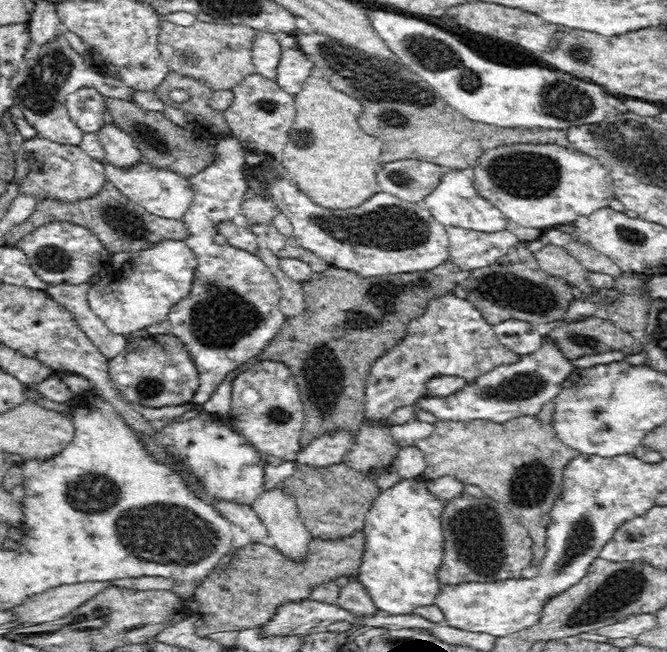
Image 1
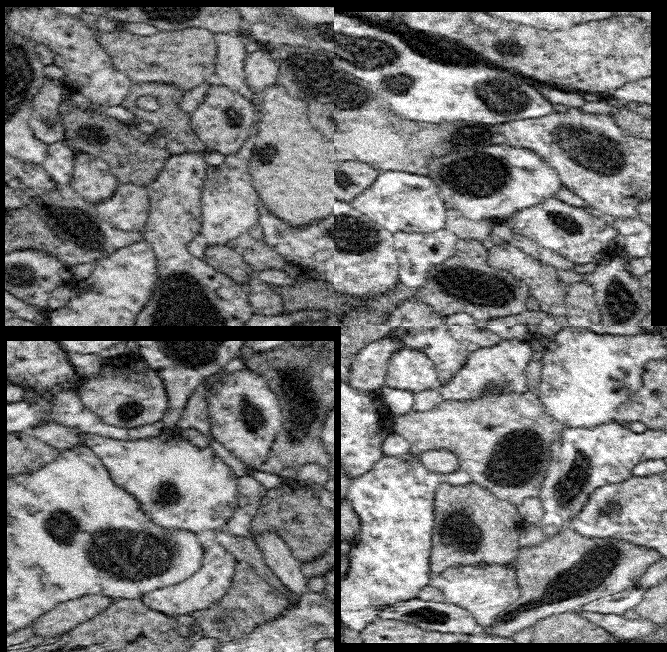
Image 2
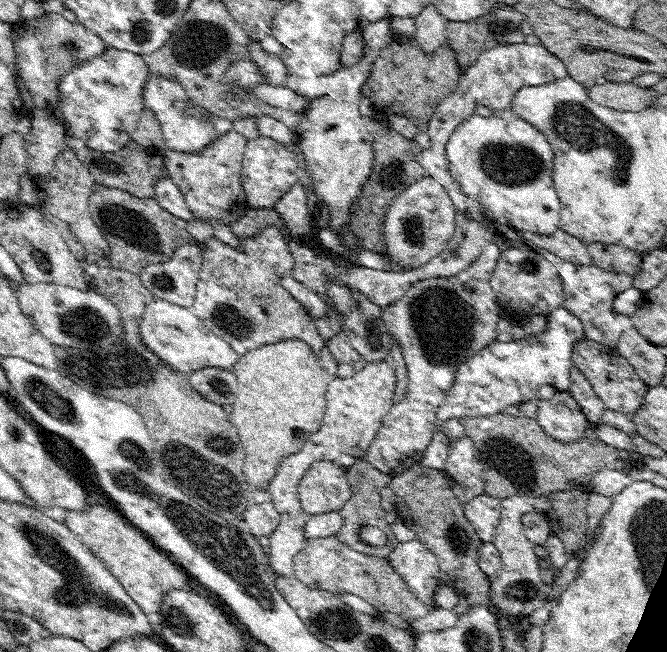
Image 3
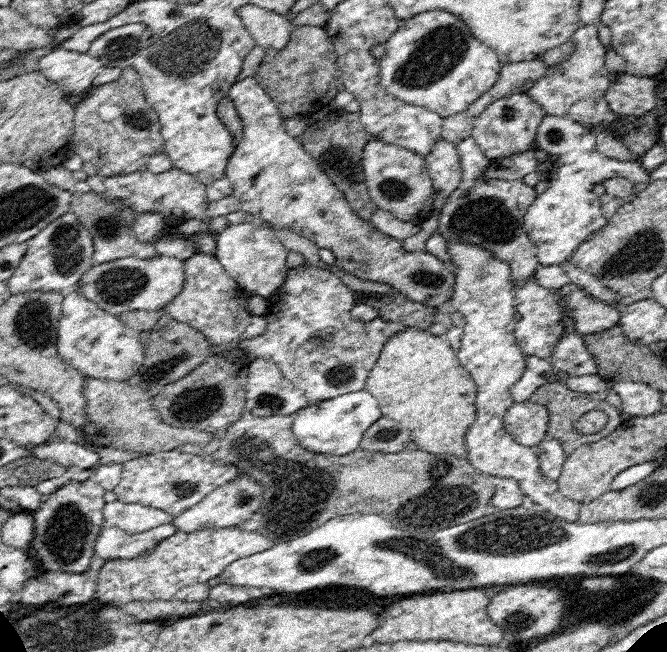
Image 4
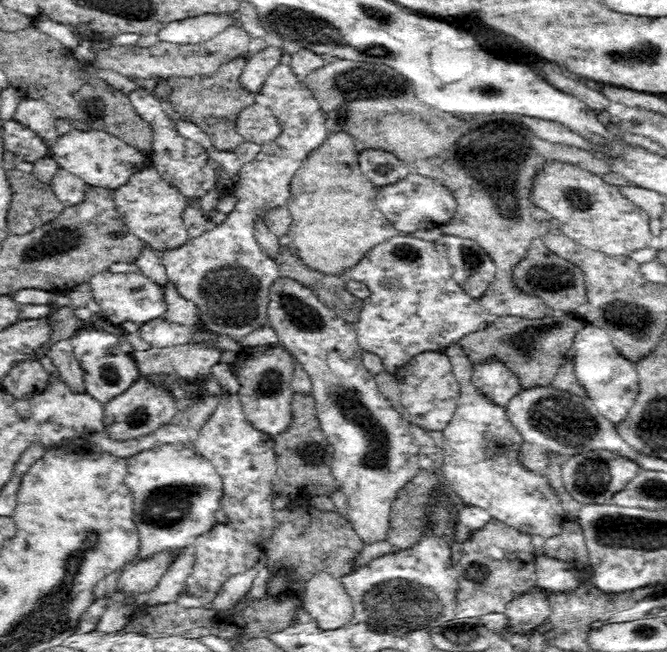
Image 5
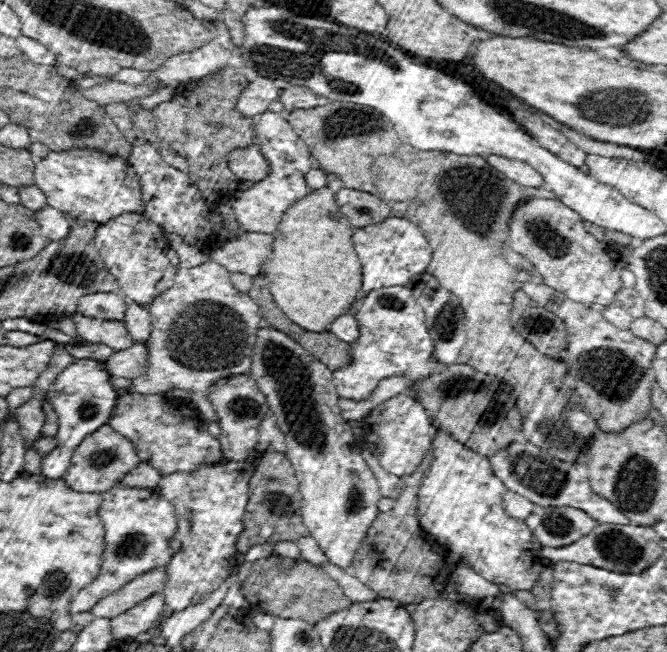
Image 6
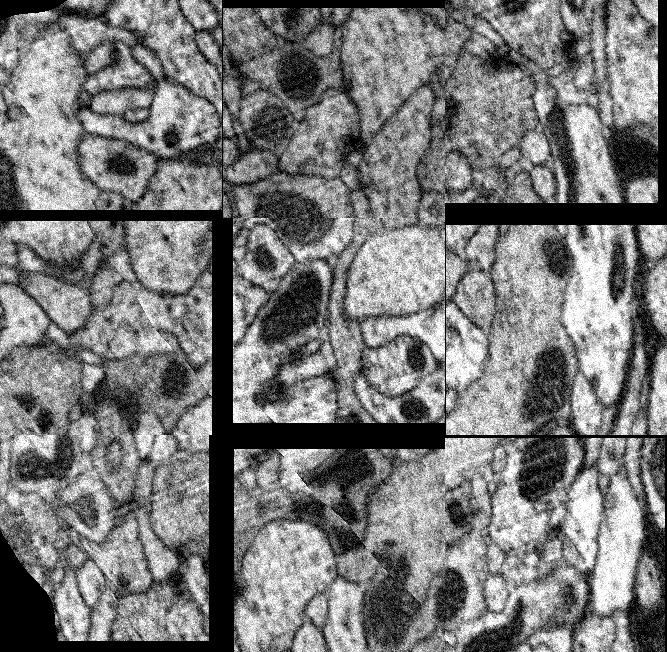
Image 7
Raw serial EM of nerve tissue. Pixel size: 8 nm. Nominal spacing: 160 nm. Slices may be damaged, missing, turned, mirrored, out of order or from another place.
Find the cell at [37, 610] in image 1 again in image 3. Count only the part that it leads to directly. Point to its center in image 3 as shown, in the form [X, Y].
[625, 96]

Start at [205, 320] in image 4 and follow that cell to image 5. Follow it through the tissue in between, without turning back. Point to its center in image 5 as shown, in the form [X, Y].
[497, 382]

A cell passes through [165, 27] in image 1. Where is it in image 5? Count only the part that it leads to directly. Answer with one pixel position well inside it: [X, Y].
[164, 59]

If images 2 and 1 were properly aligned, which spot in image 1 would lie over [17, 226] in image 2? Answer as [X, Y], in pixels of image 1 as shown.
[48, 211]

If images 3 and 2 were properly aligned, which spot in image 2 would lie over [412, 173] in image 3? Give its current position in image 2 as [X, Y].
[270, 455]

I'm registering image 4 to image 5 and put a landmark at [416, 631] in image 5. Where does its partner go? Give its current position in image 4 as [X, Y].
[166, 29]

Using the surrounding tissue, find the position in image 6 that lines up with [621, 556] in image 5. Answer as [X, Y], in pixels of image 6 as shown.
[590, 606]

